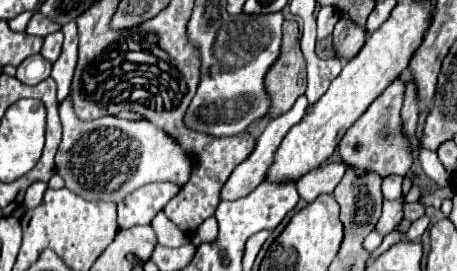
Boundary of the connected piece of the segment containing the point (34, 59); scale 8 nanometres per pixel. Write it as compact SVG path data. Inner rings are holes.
M40 53L32 55L32 57L28 57L24 61L24 83L38 85L46 77L50 77L50 71L52 71L52 63L50 61L46 61Z

